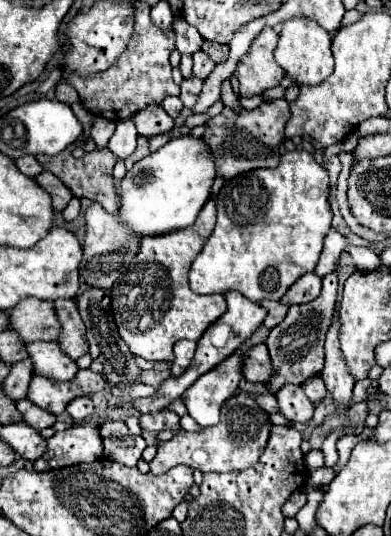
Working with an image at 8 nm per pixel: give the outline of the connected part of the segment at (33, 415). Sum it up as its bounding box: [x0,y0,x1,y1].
[17,399,57,431]

